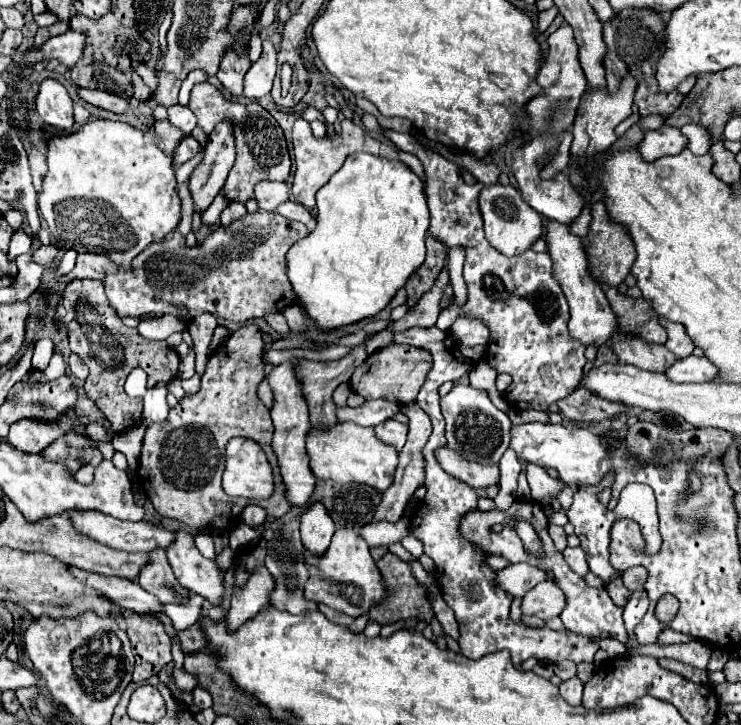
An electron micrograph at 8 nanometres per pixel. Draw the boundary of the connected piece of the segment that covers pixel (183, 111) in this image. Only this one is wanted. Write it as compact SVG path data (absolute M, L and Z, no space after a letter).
M171 105L169 109L169 121L179 127L185 135L189 135L193 131L193 127L197 125L197 119L193 115L193 111L189 107L183 107L183 105Z

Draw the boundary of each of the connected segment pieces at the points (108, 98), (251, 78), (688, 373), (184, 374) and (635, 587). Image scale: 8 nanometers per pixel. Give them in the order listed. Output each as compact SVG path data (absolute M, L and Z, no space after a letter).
M77 89L77 93L85 103L95 105L99 109L119 113L119 115L125 113L125 109L129 107L129 101L125 97L119 97L119 95L109 95L109 93L103 93L103 91L85 91L85 89Z
M265 41L259 61L253 63L245 75L245 93L243 95L247 99L261 99L263 95L271 93L275 71L277 71L275 47L271 45L271 41Z
M685 357L669 367L667 377L675 383L711 383L719 377L719 369L707 357Z
M193 349L189 351L187 357L181 359L181 365L179 365L179 379L189 379L195 375L195 353Z
M631 567L631 569L623 571L621 579L629 591L641 591L645 585L645 579L647 579L647 571L643 567Z

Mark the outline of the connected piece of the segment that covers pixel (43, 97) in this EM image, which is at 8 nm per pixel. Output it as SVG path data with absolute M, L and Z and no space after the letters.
M45 79L41 83L39 95L37 95L37 113L41 119L55 127L61 133L69 133L73 129L73 103L67 93L67 89L55 81L55 79Z

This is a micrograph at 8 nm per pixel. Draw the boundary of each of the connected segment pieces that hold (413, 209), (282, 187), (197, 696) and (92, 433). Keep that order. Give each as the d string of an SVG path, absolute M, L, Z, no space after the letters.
M353 153L343 167L317 193L317 225L287 253L287 277L297 295L297 305L321 331L335 331L383 311L395 293L425 261L425 235L429 207L423 181L401 161Z
M259 181L255 185L255 201L259 209L275 211L275 207L289 199L289 187L279 181Z
M197 687L193 689L193 705L201 707L201 709L209 709L213 705L213 699L211 699L211 693L205 691L203 687Z
M91 423L86 426L87 435L93 439L93 441L109 442L112 440L112 434L99 423Z

